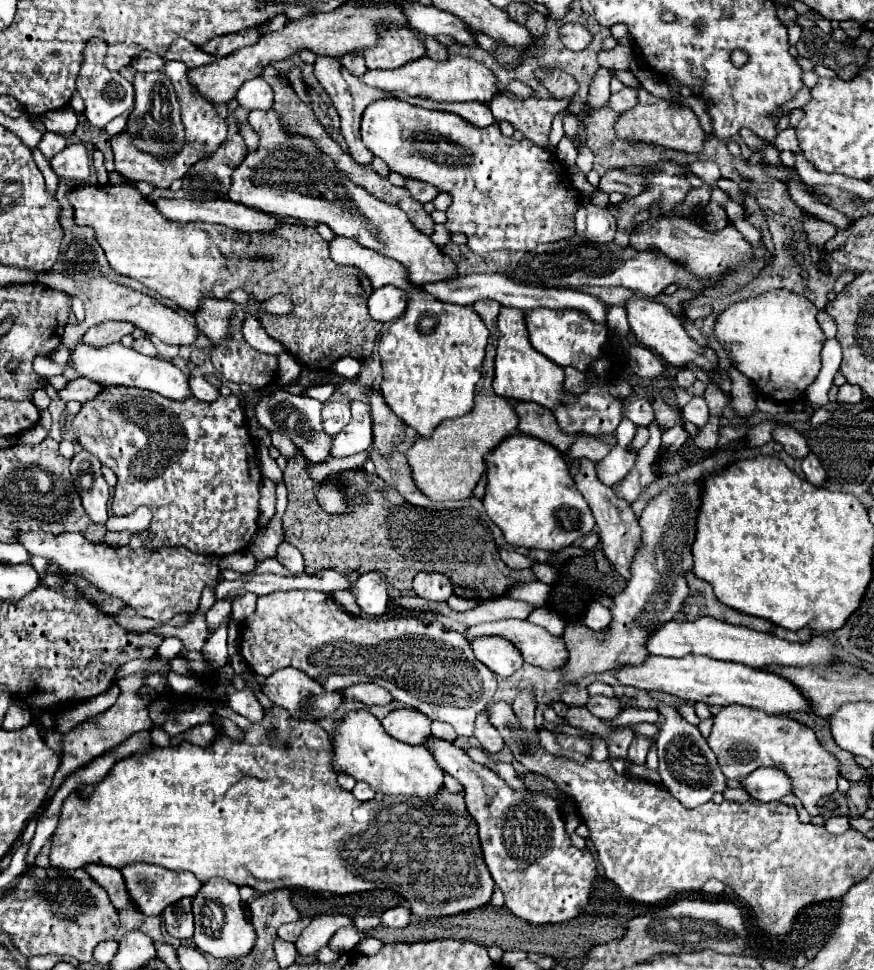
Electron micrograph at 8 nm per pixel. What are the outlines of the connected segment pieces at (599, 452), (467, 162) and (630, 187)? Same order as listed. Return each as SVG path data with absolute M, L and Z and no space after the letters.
M576 434L576 442L570 446L570 452L564 454L564 460L566 464L570 466L570 472L572 472L572 462L576 462L576 458L586 458L597 463L603 459L611 450L610 446L605 442L596 438L596 436L590 436L590 434Z
M390 98L370 104L362 116L362 142L378 158L382 158L392 172L402 174L404 178L422 180L436 186L440 192L452 196L452 204L446 210L446 228L450 232L460 232L468 238L468 248L476 254L486 254L494 250L510 252L530 252L538 244L570 240L574 230L574 214L582 204L580 192L572 186L568 170L560 160L536 144L514 142L500 132L498 124L486 128L472 126L464 118L452 112L426 110L412 106L408 102Z
M610 168L606 170L606 174L600 178L598 188L602 192L620 192L624 196L634 196L636 192L640 192L644 184L640 184L640 178L636 174L630 174L622 168Z

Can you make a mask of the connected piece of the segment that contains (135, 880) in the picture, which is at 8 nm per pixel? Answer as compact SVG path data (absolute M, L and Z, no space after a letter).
M130 864L130 866L124 866L124 870L120 872L126 880L130 898L136 902L142 914L160 914L172 902L178 902L184 896L194 896L194 892L202 888L202 882L192 872L174 872L152 864Z

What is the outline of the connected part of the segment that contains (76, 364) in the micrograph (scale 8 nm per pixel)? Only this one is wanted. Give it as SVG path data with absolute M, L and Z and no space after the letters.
M80 342L72 350L68 364L80 376L94 380L102 386L136 386L136 388L152 390L152 392L158 392L162 396L176 398L176 400L184 400L184 398L192 396L192 392L188 388L188 376L182 370L178 370L172 362L144 356L132 348L122 346L122 344L110 344L106 348L96 348L96 346L90 346L86 342Z

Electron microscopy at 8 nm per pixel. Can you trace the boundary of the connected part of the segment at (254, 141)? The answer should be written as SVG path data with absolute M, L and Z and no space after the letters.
M244 122L244 124L242 124L242 136L244 136L244 140L246 140L248 150L250 150L250 152L254 152L254 148L258 148L258 138L260 138L260 136L256 136L256 132L250 128L250 124L248 124L248 122Z

